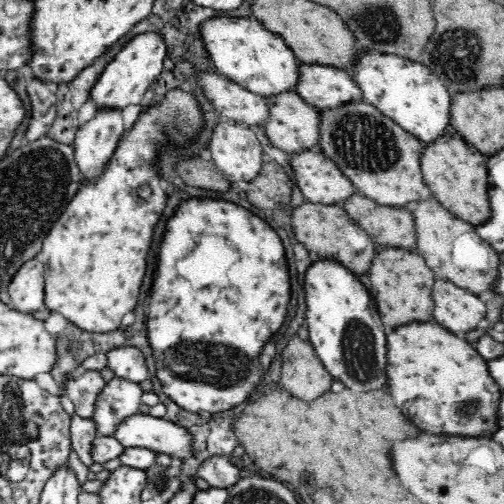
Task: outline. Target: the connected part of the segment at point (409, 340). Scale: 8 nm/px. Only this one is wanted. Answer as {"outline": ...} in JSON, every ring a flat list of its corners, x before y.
{"outline":[[429,319,410,320,390,328,386,338,386,386,402,412,428,432,460,432,461,434,484,434,492,436,498,429,494,425,496,408,503,393,499,385,490,378,484,359,466,339,457,338,454,332]]}

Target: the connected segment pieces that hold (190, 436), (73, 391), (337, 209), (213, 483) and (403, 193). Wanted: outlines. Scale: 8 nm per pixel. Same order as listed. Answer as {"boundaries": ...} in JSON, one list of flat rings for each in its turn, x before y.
{"boundaries":[[[145,413,129,416,116,429,115,437,126,448,143,448,168,454,174,463,188,460,195,449,194,433,176,420]],[[86,371,64,384,63,393,72,400,76,414,90,419,92,406,96,402,98,392,104,388,104,384,99,371]],[[304,200,303,204,291,210,288,225,292,226,298,242,302,242,308,252,333,256,358,276,368,273,376,244,349,218,341,205,326,205]],[[215,456,201,464,199,476,210,485,211,490,223,493,240,482,240,469,228,458]],[[360,98,338,106,317,108,317,150,336,163,338,170,358,192,380,205,408,207,432,193,420,170,422,142,397,122]]]}

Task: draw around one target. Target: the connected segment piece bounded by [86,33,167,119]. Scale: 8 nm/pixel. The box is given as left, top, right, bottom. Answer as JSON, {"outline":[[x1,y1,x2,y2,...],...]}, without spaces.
{"outline":[[154,33,133,37,118,52,114,60,105,67,100,78,90,86,86,98,92,100,92,104,94,104,98,113,100,111,120,111,129,119,131,113,144,100,152,82,156,82,156,79,160,76,163,68,163,58,166,53,162,39]]}

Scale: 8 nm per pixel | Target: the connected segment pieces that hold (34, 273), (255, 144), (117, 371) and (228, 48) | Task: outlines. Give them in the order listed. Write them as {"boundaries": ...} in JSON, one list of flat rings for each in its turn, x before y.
{"boundaries":[[[26,260,7,287,13,308,30,314,36,312,44,304,45,276,40,260]],[[217,121,212,126,212,134,208,136,205,147,210,151,212,162,222,171,232,183,250,182,262,164,262,147,254,132,238,122,229,124,228,121]],[[125,346,106,353,108,370,119,379,126,379,136,384,144,382,151,374,148,373,146,358,138,348]],[[208,18,198,26,198,37,214,63,216,72,242,88,261,96,270,96,293,88,298,58,278,33,266,29,255,18]]]}

